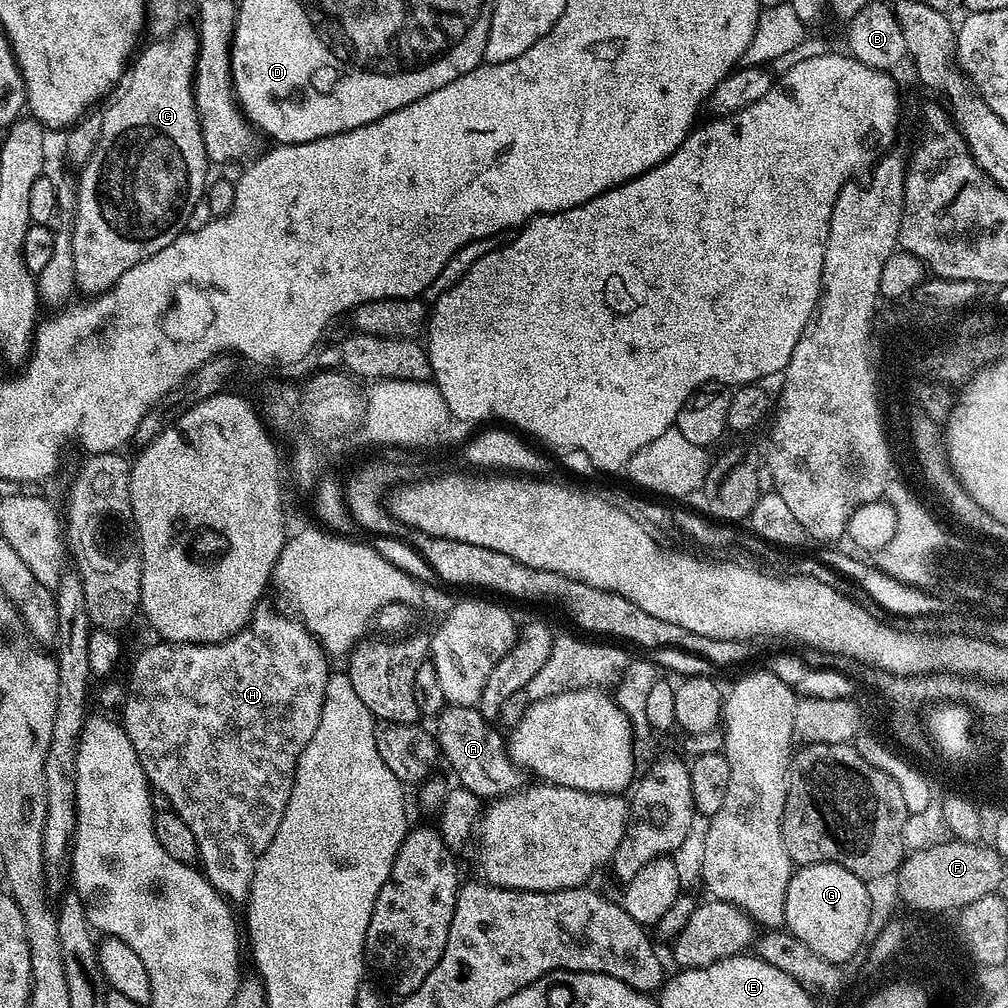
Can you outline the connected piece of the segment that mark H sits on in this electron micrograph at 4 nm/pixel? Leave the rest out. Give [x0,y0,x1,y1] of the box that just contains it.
[122,607,330,905]

